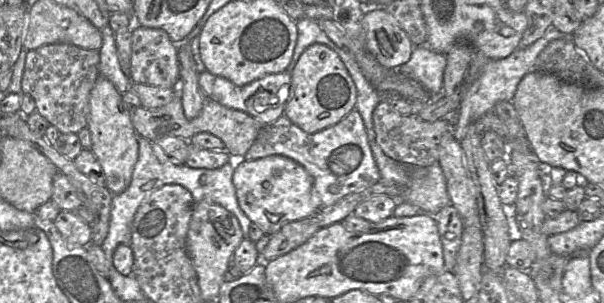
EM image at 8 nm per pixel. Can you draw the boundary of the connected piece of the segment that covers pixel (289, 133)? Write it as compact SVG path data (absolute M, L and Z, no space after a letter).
M353 109L337 124L316 133L303 131L285 115L270 124L263 125L256 141L244 158L246 160L257 160L272 155L290 158L305 168L313 178L314 189L320 200L320 209L331 206L348 194L361 191L381 180L380 171L372 153L364 121L356 109Z

